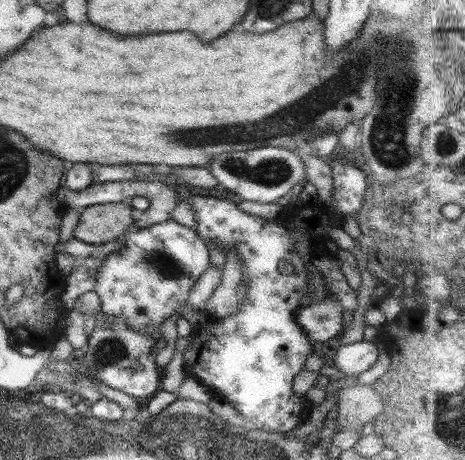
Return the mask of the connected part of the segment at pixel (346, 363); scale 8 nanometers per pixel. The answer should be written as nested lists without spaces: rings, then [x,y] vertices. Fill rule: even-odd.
[[[368,336],[361,341],[339,345],[332,356],[333,366],[346,378],[353,381],[355,374],[369,370],[379,356],[375,342]]]

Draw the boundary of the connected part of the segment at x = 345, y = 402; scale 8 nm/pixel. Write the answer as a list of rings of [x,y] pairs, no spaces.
[[[341,384],[338,394],[335,424],[340,431],[359,431],[382,411],[381,397],[369,385]]]

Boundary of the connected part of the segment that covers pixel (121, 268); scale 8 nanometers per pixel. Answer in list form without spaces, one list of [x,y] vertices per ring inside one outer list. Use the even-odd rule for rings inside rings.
[[[173,220],[152,224],[140,229],[129,229],[123,235],[124,244],[101,258],[97,265],[93,292],[100,300],[100,310],[107,316],[113,316],[124,322],[131,330],[146,334],[155,341],[162,338],[159,326],[167,316],[179,309],[187,301],[189,290],[203,271],[210,266],[204,240],[198,234]]]

